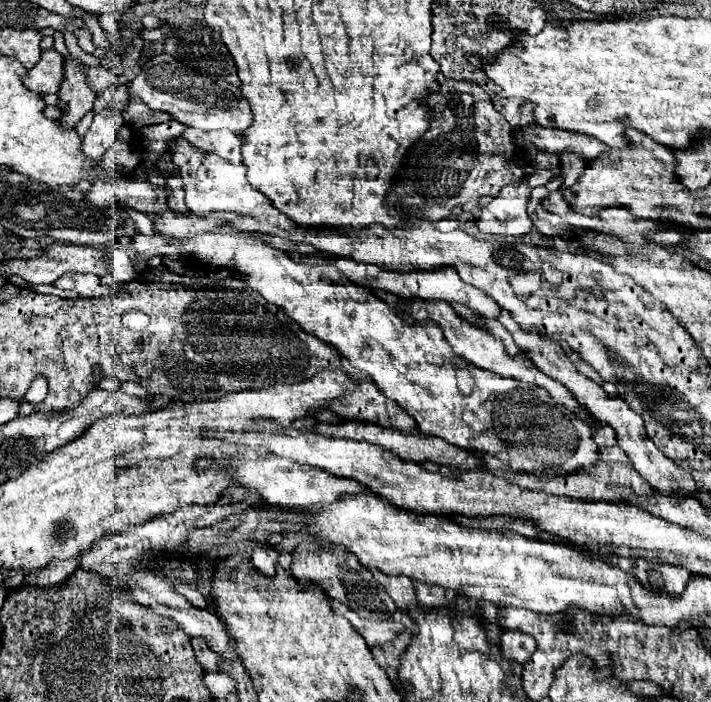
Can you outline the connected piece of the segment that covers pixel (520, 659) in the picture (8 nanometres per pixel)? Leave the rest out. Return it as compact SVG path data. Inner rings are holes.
M517 630L501 632L501 654L505 656L505 660L511 660L523 666L535 650L537 650L537 644L533 636L517 632Z

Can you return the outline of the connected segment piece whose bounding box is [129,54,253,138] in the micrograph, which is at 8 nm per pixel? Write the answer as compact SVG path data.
M157 54L153 56L141 72L133 78L133 84L129 88L131 96L143 98L145 104L153 110L163 110L171 114L177 122L201 128L201 130L217 130L217 128L229 128L239 138L243 132L251 126L253 114L245 98L241 96L241 90L237 86L231 86L227 82L215 82L207 76L199 74L197 70L181 64L171 54Z

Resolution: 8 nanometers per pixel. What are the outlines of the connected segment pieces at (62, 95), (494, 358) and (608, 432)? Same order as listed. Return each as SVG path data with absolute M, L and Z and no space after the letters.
M71 56L65 58L65 82L61 84L59 90L59 108L65 112L65 116L61 118L61 122L65 122L65 126L77 126L77 122L85 116L85 112L89 112L93 108L93 100L95 94L91 92L87 78L83 72L77 70L81 62L73 60Z
M431 300L431 308L429 308L429 310L433 312L433 320L441 322L443 332L445 332L445 338L447 338L449 344L453 346L453 352L457 352L459 356L465 356L465 360L469 360L471 364L477 364L477 366L481 366L481 368L485 368L485 370L491 370L491 372L497 372L497 374L501 374L501 376L505 376L505 378L517 378L517 380L525 380L525 382L535 384L535 386L543 386L557 402L561 402L565 408L569 408L571 412L575 412L577 418L581 418L583 422L587 422L587 414L585 414L583 406L573 400L573 396L565 390L565 386L563 386L563 384L557 384L553 378L545 376L545 374L543 374L541 370L537 370L525 356L521 356L521 354L519 354L519 356L509 356L509 354L505 352L505 346L503 346L503 342L501 342L499 338L495 338L495 336L491 336L489 332L485 332L485 330L481 330L481 328L469 324L467 320L463 320L463 318L461 318L447 302L443 302L443 300Z
M607 424L605 426L601 426L599 430L595 430L595 440L597 440L597 444L599 446L615 446L615 434L613 434L613 428L609 428Z

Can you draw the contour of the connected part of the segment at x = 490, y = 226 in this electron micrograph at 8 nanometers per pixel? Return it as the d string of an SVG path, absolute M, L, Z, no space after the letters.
M537 170L521 182L501 188L501 192L485 208L481 208L477 216L479 232L493 236L529 234L533 224L527 214L527 204L531 190L539 184L545 184L545 170Z

